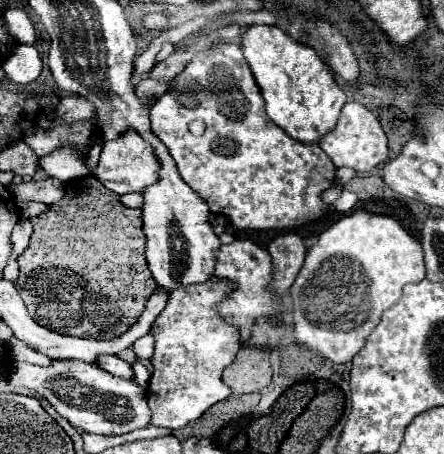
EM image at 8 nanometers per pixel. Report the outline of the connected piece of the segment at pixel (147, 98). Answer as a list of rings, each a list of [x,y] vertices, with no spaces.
[[[143,79],[141,83],[135,85],[135,91],[137,91],[137,97],[143,101],[143,103],[151,103],[155,101],[161,93],[165,93],[167,89],[163,87],[161,81],[153,81],[153,79]]]

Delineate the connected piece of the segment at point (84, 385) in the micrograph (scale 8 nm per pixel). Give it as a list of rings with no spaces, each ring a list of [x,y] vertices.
[[[53,359],[49,367],[39,367],[25,362],[14,362],[9,383],[13,387],[25,387],[27,391],[45,399],[79,433],[125,435],[135,429],[149,427],[151,423],[145,389],[133,379],[109,375],[95,363],[81,363],[77,359]]]

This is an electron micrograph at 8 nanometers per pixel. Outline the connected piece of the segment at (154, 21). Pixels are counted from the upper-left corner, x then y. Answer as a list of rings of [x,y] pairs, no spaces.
[[[149,13],[141,19],[145,31],[149,33],[157,33],[157,31],[165,31],[169,25],[169,17],[165,13]]]

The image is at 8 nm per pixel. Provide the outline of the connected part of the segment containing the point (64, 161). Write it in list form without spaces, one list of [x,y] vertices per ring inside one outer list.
[[[61,147],[49,153],[39,161],[39,167],[47,173],[47,177],[59,179],[63,183],[89,175],[83,149],[73,149],[73,147]]]

